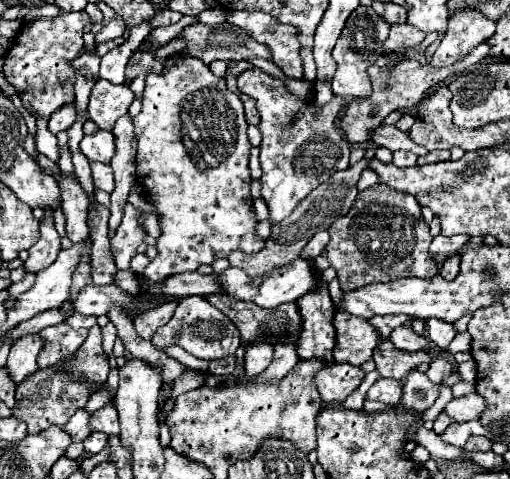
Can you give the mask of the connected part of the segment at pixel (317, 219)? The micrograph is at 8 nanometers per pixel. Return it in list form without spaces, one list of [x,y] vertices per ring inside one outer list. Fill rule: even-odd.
[[[376,147],[368,149],[362,161],[352,165],[348,171],[338,171],[336,175],[332,175],[332,179],[328,183],[322,183],[312,193],[308,193],[308,197],[294,209],[294,213],[290,217],[286,217],[284,221],[280,221],[278,227],[272,229],[272,233],[266,241],[266,247],[262,251],[258,251],[256,255],[246,255],[246,253],[240,253],[240,251],[232,251],[228,255],[230,267],[240,267],[242,271],[246,271],[246,275],[258,277],[258,275],[266,275],[268,271],[272,271],[272,267],[280,267],[280,265],[290,263],[296,257],[300,257],[300,251],[302,251],[304,243],[308,243],[316,231],[328,229],[338,217],[344,217],[352,209],[352,205],[356,201],[356,195],[358,195],[358,189],[356,189],[358,179],[362,175],[362,171],[368,169],[368,163],[374,159],[374,153],[376,153]]]

